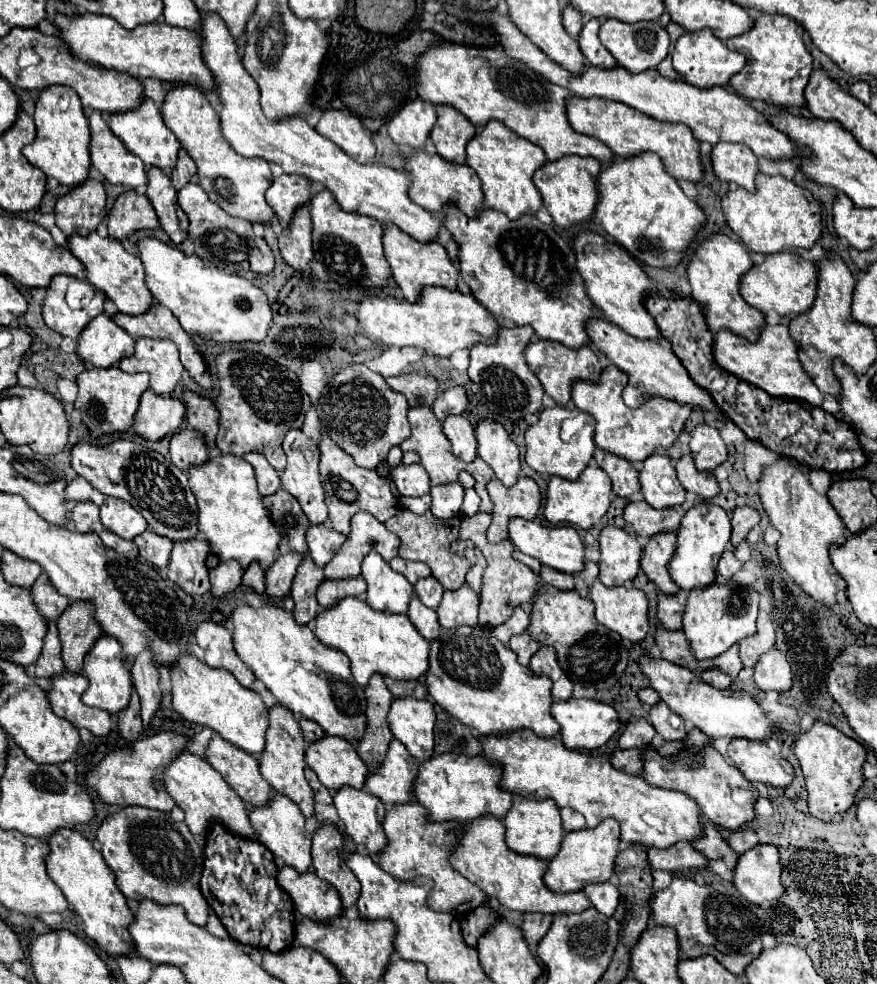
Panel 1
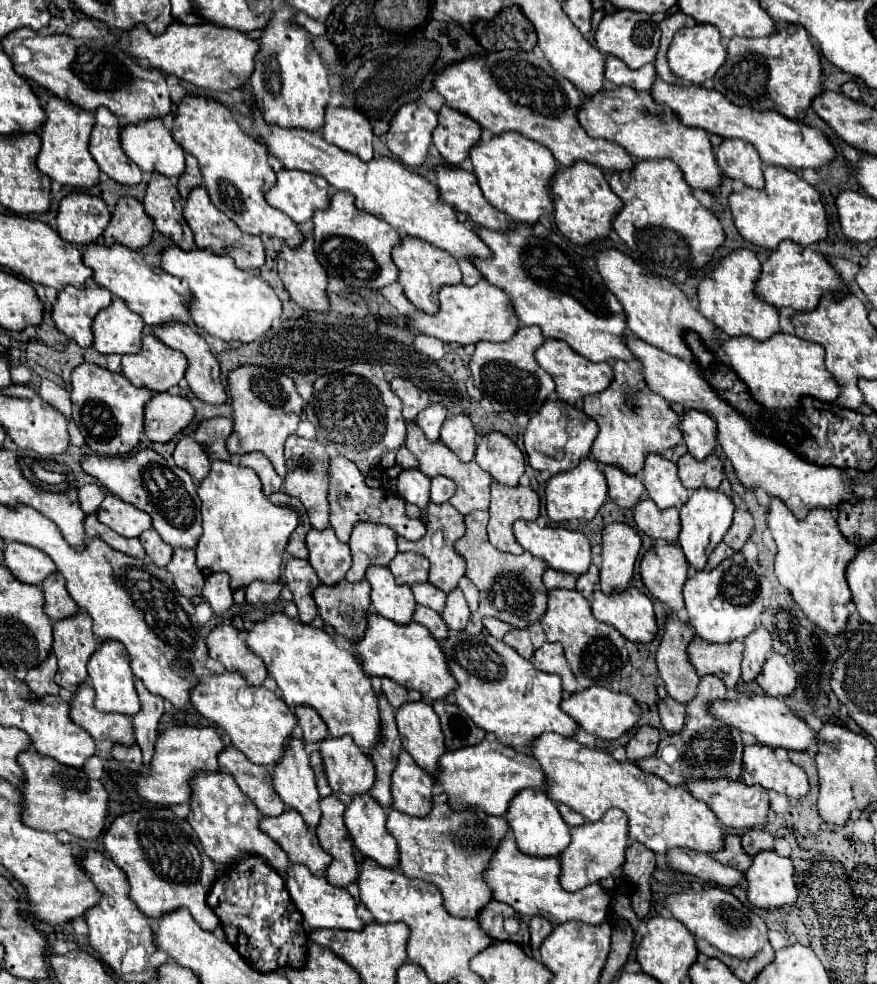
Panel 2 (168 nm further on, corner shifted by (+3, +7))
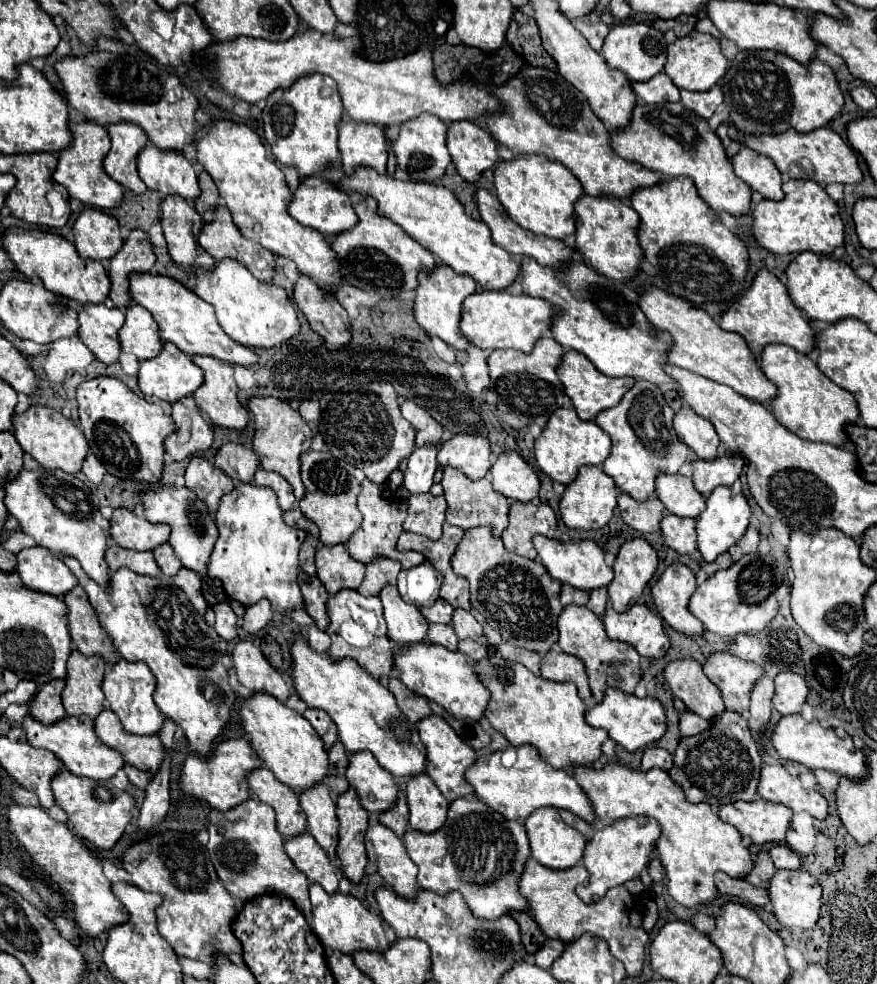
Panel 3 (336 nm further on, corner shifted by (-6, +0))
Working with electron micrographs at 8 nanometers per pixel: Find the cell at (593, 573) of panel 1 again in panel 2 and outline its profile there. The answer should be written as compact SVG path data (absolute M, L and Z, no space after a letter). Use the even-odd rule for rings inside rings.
M591 566L585 574L581 574L581 576L577 578L577 590L579 590L587 600L591 600L597 582L599 582L599 570L597 570L597 566Z

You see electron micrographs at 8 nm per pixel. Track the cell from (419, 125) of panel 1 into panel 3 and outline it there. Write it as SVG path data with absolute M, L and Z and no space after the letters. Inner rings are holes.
M422 113L422 117L410 119L400 125L400 135L394 141L394 153L398 159L398 167L406 171L412 181L434 183L444 175L446 165L452 161L446 149L446 131L446 123L438 117L430 117L430 113Z

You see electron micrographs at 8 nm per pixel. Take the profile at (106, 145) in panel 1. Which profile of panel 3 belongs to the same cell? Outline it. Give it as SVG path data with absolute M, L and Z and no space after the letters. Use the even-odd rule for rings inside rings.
M126 121L108 125L108 135L112 147L104 157L104 171L122 187L134 193L144 193L146 185L138 177L136 155L148 143L148 137L142 133L138 125Z

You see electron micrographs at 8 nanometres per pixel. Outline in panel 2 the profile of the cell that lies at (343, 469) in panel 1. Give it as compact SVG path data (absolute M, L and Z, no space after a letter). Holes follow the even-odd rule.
M331 458L331 466L329 466L329 474L331 474L331 486L329 486L329 504L331 504L331 528L335 530L337 538L341 542L349 542L351 530L357 522L373 522L373 524L385 524L389 528L393 528L399 536L407 538L407 540L417 540L425 534L425 526L421 524L421 520L417 518L409 518L405 512L405 500L383 492L383 490L375 490L369 488L365 484L365 476L357 470L357 466L343 458Z

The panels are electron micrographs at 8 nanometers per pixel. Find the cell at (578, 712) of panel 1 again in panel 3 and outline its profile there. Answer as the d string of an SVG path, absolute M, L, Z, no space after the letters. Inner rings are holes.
M608 689L604 699L586 711L586 723L592 727L606 729L608 737L626 751L636 751L640 747L646 747L648 743L660 739L666 731L666 715L658 699L654 697L638 699L636 695L618 689Z

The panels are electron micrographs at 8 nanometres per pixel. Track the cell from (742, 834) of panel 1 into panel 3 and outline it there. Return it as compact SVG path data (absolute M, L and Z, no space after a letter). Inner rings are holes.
M774 845L768 853L776 869L800 869L800 855L794 853L788 845Z

